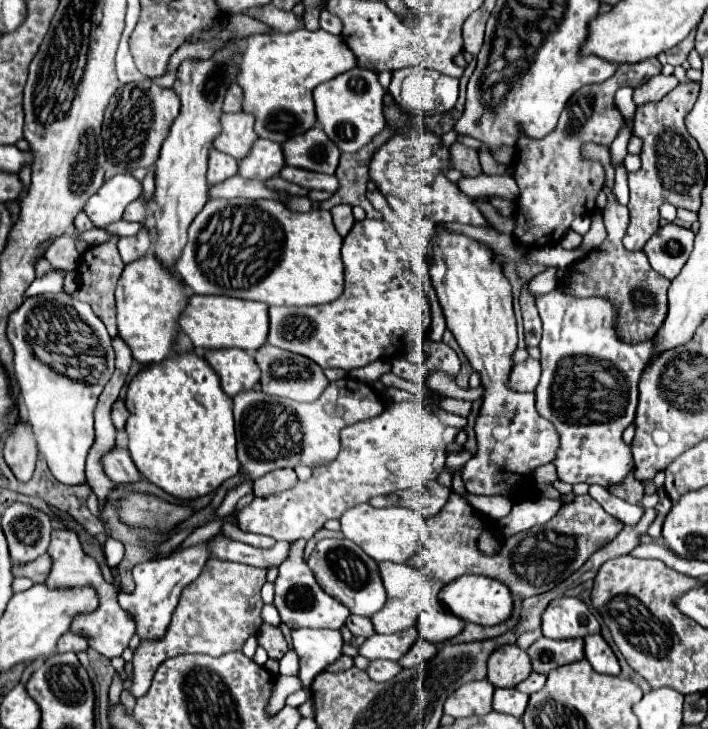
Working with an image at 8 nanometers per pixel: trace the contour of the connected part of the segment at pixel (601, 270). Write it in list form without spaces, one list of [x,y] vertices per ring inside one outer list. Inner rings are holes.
[[[587,143],[585,145],[585,155],[597,159],[603,163],[605,171],[607,171],[607,181],[603,191],[609,197],[609,203],[605,207],[605,229],[607,229],[607,237],[605,241],[589,251],[577,265],[573,265],[573,283],[569,287],[563,287],[561,291],[569,293],[569,295],[579,295],[579,297],[609,297],[611,301],[615,301],[621,317],[619,317],[619,327],[617,333],[621,335],[623,341],[627,343],[639,343],[641,339],[651,339],[655,335],[655,331],[659,331],[661,323],[665,321],[667,315],[667,289],[669,289],[669,279],[665,279],[663,275],[655,273],[647,261],[647,255],[643,251],[627,251],[621,243],[623,235],[625,235],[625,227],[629,225],[629,211],[623,205],[615,203],[615,197],[611,193],[613,189],[613,177],[615,177],[615,169],[609,163],[609,147],[603,145],[593,145]]]

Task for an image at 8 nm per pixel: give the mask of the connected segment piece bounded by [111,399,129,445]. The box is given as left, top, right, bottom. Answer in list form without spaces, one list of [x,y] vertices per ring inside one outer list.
[[[115,401],[115,405],[113,405],[113,411],[111,411],[111,417],[113,417],[113,423],[115,423],[115,427],[117,427],[117,433],[119,433],[119,441],[121,441],[121,445],[125,443],[125,431],[123,431],[123,427],[125,427],[125,421],[127,421],[127,417],[129,417],[129,411],[127,411],[127,407],[125,407],[125,401]]]

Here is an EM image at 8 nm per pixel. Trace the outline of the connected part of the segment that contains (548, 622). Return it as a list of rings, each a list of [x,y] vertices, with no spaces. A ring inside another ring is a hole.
[[[561,597],[543,613],[543,635],[549,639],[575,639],[599,633],[599,621],[577,597]]]

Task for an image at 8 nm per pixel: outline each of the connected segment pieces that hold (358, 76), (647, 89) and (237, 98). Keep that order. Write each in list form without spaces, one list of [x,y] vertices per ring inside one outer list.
[[[355,67],[343,75],[337,75],[333,81],[325,81],[313,91],[319,125],[329,135],[329,139],[337,143],[341,151],[349,151],[349,153],[359,151],[377,133],[385,129],[383,97],[385,97],[385,89],[379,85],[377,75],[361,67]]]
[[[659,74],[649,79],[647,83],[634,89],[633,101],[636,105],[660,101],[678,84],[679,81],[673,74],[669,76]]]
[[[231,83],[225,95],[223,103],[223,113],[239,113],[241,111],[241,101],[243,101],[243,91],[237,83]]]

